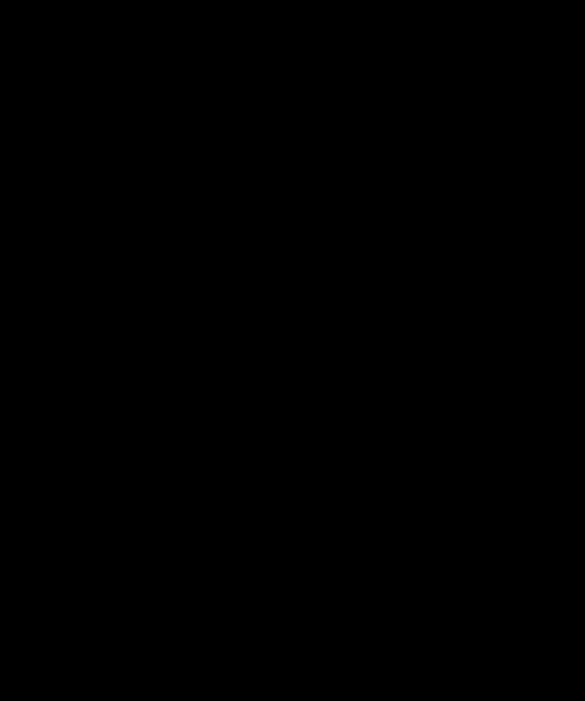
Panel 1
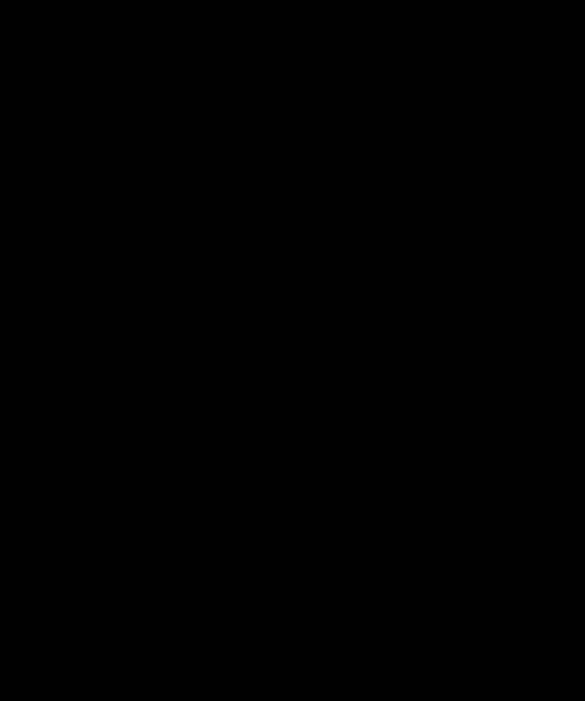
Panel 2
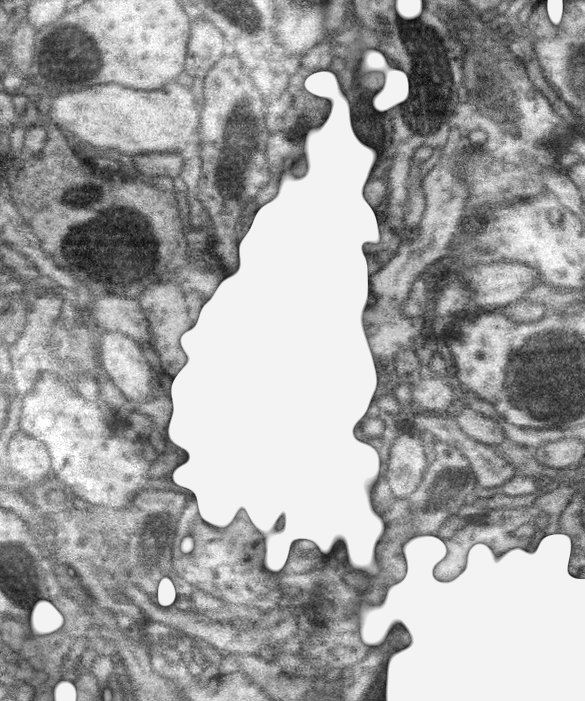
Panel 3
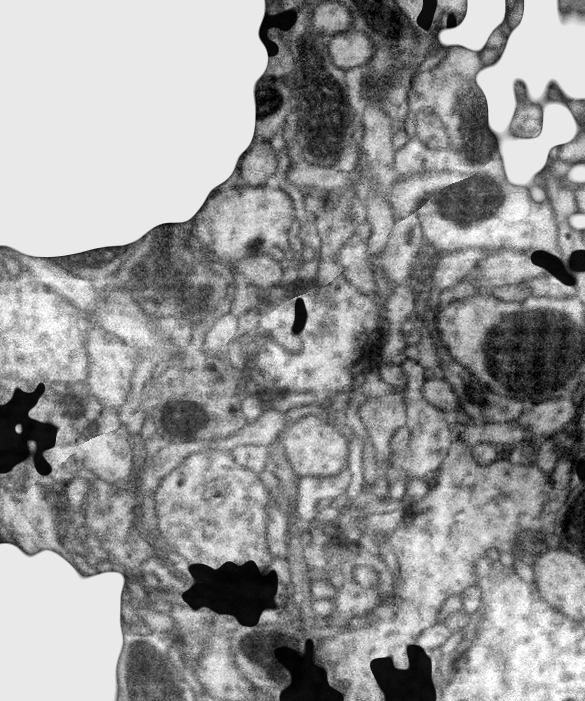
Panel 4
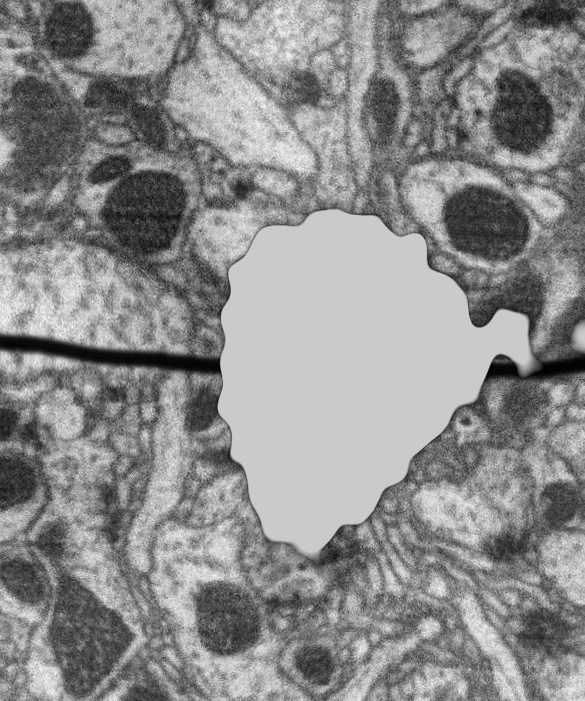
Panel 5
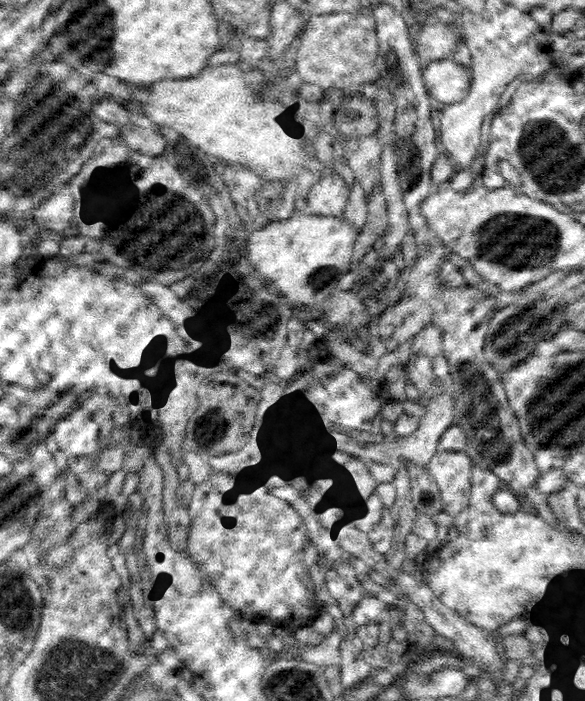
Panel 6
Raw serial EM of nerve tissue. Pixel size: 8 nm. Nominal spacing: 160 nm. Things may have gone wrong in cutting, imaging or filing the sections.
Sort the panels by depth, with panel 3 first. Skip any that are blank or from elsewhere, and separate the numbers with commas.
3, 4, 6, 5

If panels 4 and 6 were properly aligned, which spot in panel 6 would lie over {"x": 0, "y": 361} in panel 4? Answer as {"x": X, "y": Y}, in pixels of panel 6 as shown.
{"x": 73, "y": 363}

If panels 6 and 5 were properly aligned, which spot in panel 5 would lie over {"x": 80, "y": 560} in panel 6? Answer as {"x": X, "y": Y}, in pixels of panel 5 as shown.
{"x": 81, "y": 532}

